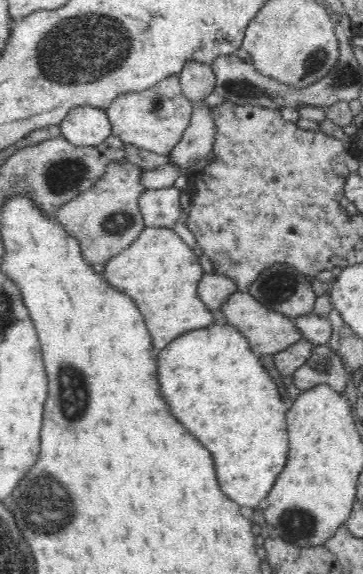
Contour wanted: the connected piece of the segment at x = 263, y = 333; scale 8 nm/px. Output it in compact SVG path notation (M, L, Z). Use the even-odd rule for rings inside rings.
M235 291L227 296L220 306L220 312L226 318L227 324L237 329L247 339L248 346L252 348L252 351L259 356L263 354L274 355L303 339L303 335L295 327L293 318L267 308L247 291Z

